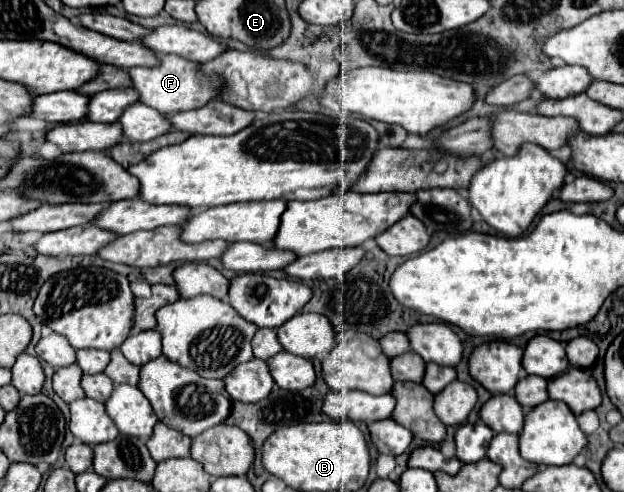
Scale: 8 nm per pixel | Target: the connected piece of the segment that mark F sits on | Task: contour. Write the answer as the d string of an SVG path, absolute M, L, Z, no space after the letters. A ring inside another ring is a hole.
M157 55L159 63L155 67L131 67L127 73L131 77L133 89L139 93L139 101L147 107L153 107L161 115L171 115L177 111L189 111L205 105L209 99L213 99L213 89L197 77L197 63L185 61L177 55Z

